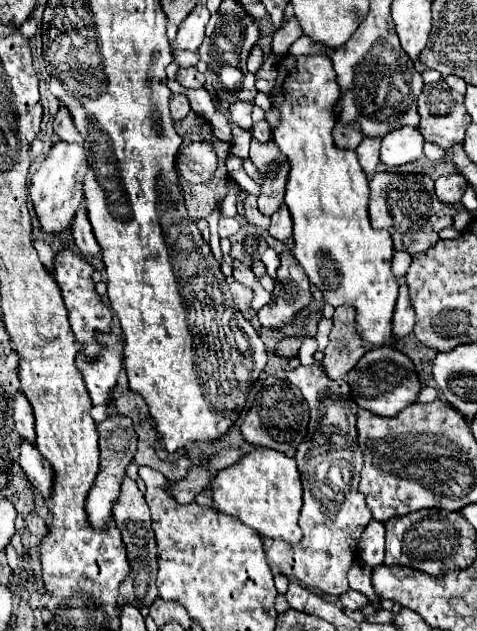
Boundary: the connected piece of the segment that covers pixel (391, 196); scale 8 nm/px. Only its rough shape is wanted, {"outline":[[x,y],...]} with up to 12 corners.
{"outline":[[374,173],[370,221],[416,255],[452,227],[422,173]]}

